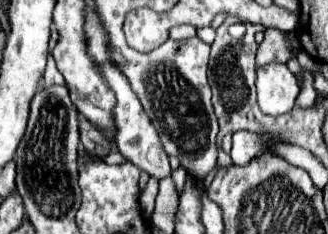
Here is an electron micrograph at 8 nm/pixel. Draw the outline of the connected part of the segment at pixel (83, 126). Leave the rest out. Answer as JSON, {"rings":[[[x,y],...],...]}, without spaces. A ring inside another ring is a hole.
{"rings":[[[83,116],[79,118],[79,132],[81,132],[81,144],[85,146],[85,150],[93,152],[95,156],[105,156],[109,154],[111,146],[107,136],[103,136],[95,126],[91,126]]]}

